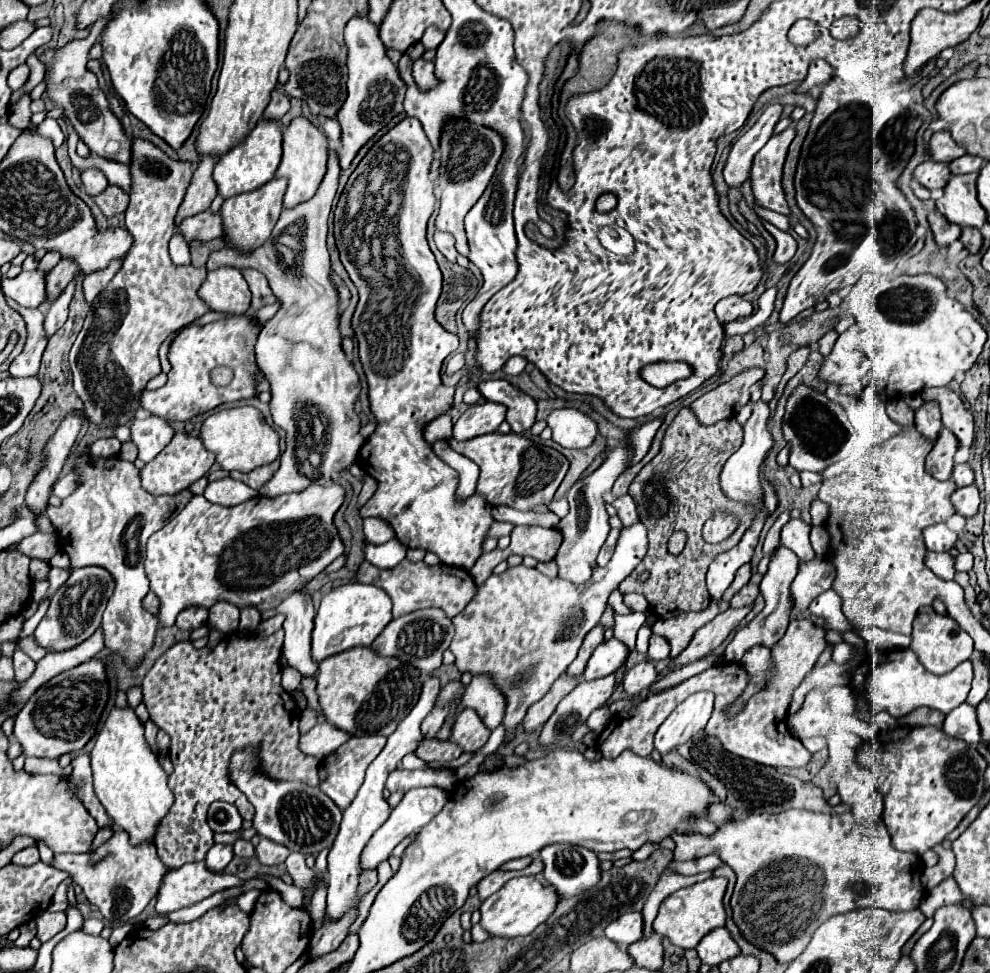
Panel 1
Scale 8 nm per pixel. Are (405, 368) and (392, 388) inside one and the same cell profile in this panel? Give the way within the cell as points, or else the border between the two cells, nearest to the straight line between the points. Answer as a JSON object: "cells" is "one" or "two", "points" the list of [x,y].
{"cells":"one","points":[[401,376]]}

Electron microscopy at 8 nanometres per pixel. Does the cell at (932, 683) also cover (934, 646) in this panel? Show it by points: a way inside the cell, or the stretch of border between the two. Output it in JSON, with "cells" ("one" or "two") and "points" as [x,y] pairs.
{"cells":"two","points":[[910,648],[929,672],[938,675],[946,674],[959,666],[961,662],[971,659]]}

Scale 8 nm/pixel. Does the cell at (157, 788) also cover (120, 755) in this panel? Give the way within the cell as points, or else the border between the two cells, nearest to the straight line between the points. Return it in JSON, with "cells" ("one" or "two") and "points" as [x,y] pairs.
{"cells":"one","points":[[152,778]]}

